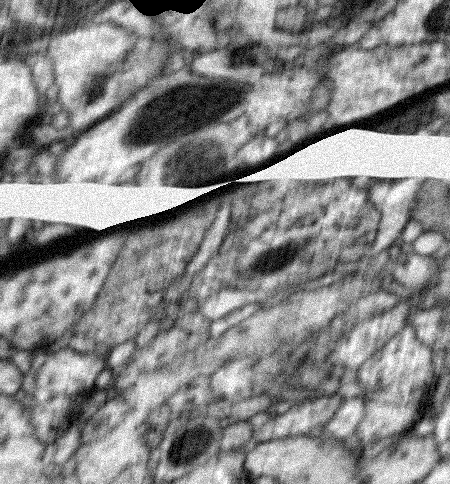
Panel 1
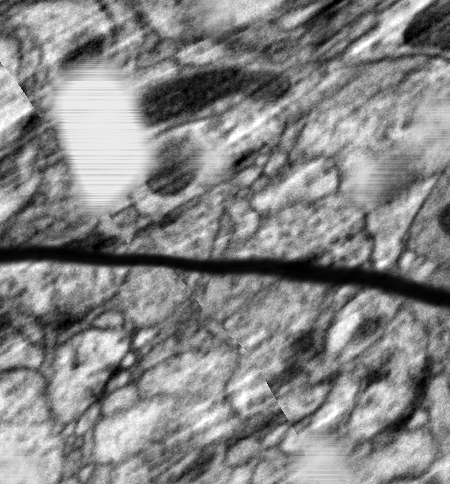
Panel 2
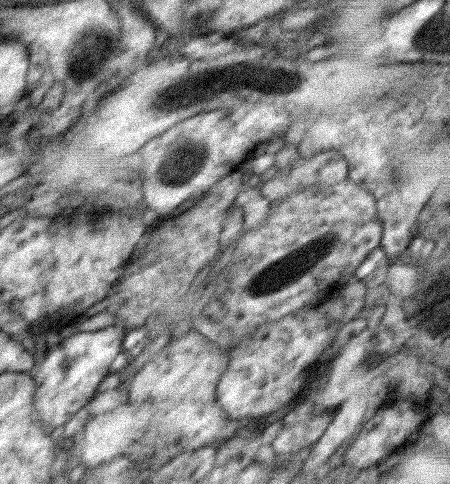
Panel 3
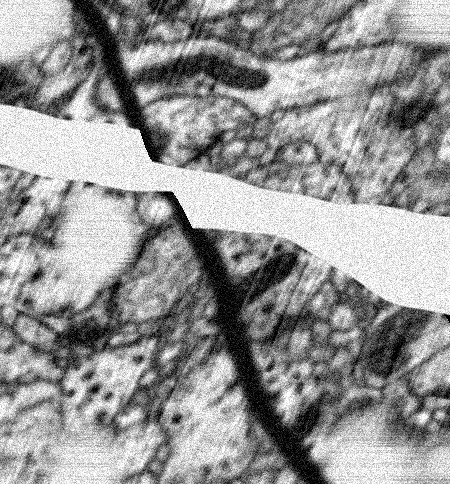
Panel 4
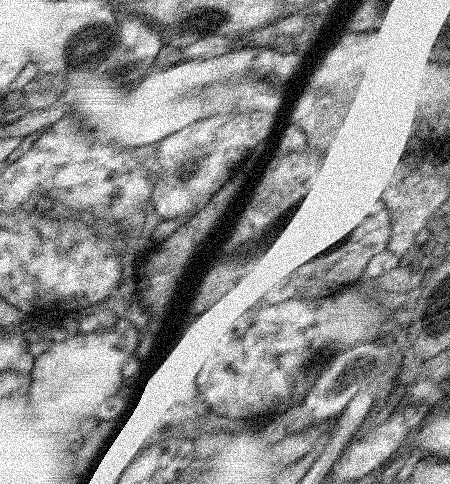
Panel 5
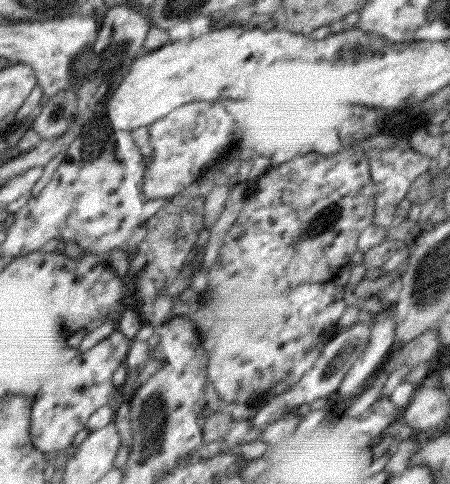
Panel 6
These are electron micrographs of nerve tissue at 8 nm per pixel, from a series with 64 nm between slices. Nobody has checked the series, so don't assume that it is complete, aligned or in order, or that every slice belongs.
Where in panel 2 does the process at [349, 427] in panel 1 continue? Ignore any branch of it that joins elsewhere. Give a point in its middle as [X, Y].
[340, 400]

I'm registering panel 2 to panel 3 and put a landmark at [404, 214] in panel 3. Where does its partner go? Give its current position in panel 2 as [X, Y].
[394, 226]

